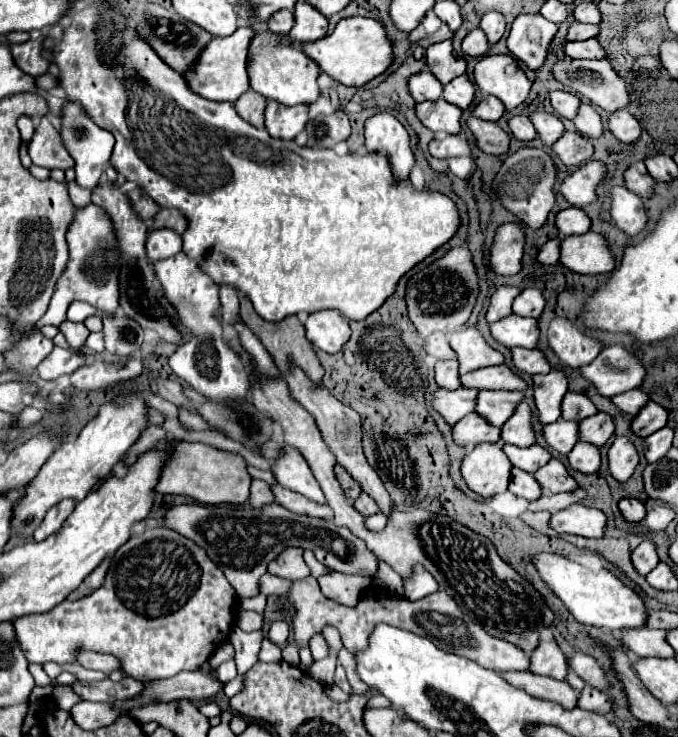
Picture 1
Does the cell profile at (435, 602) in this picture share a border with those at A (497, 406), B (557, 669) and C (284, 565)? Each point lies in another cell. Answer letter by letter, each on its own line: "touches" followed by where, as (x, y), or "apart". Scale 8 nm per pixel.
A: apart
B: touches (530, 662)
C: touches (301, 578)

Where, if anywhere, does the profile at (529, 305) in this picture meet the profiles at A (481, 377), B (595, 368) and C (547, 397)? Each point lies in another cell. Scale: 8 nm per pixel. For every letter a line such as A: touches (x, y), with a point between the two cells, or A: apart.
A: apart
B: apart
C: apart

